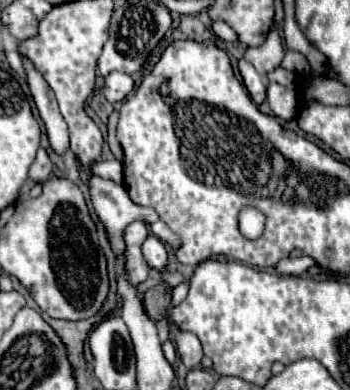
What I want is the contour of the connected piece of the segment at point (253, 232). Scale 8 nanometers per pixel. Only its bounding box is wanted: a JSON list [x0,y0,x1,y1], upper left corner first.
[239,207,265,240]

